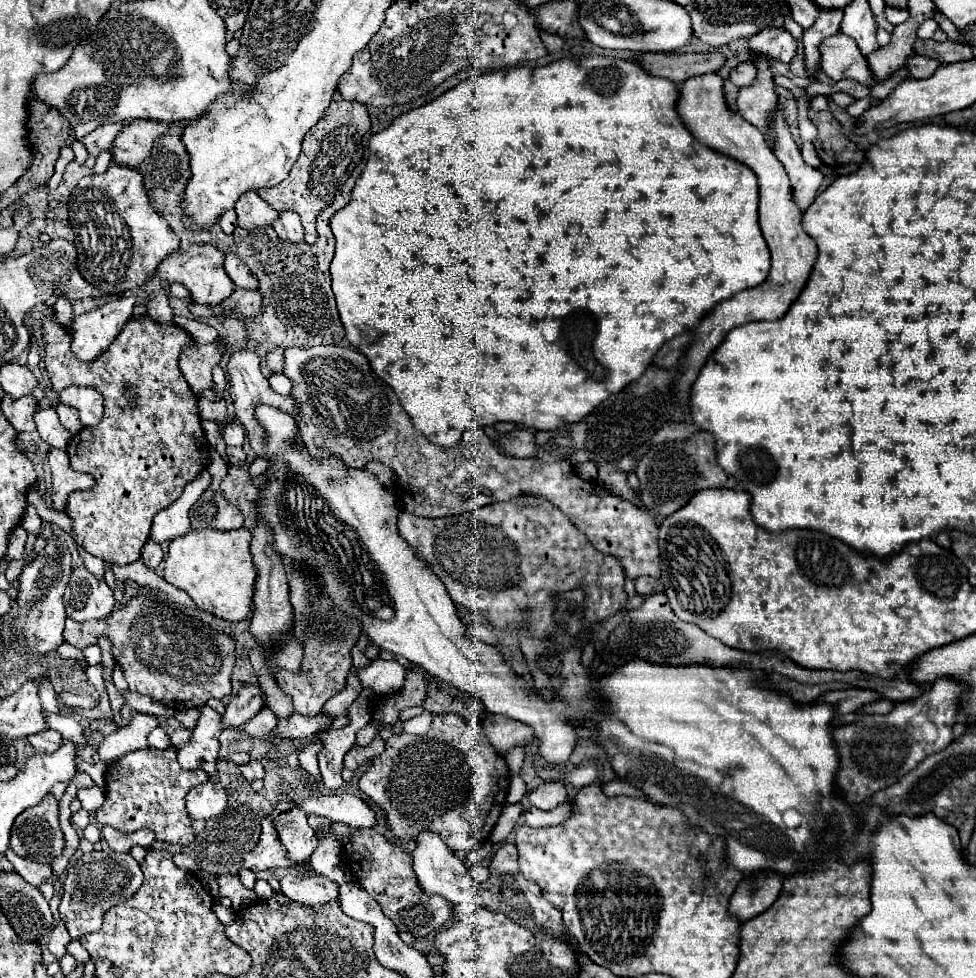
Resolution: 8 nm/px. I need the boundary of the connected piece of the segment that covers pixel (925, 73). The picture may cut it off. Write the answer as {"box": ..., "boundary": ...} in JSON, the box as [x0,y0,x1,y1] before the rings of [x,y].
{"box":[907,56,941,78],"boundary":[[[913,56],[907,60],[907,68],[911,72],[911,78],[929,78],[939,66],[941,66],[939,60],[927,58],[927,56]]]}

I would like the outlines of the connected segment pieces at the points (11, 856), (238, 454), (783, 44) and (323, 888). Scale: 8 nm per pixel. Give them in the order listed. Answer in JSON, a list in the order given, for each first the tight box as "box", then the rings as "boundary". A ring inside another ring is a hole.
[{"box":[5,850,53,886],"boundary":[[[11,850],[5,852],[5,858],[15,866],[15,872],[19,872],[23,876],[23,880],[29,882],[29,884],[33,884],[33,886],[41,886],[53,874],[51,866],[43,866],[43,864],[35,864],[35,862],[31,862],[27,858],[19,858]]]},{"box":[225,446,245,466],"boundary":[[[227,446],[225,454],[227,454],[227,462],[229,462],[229,464],[233,464],[233,466],[239,466],[239,464],[243,464],[243,462],[245,462],[245,452],[243,452],[243,448]]]},{"box":[749,32,797,62],"boundary":[[[763,32],[759,36],[749,38],[749,50],[757,56],[767,56],[777,62],[789,62],[795,56],[797,42],[789,32]]]},{"box":[281,876,339,906],"boundary":[[[283,876],[281,892],[305,906],[317,906],[339,900],[339,886],[327,876],[309,876],[309,878]]]}]

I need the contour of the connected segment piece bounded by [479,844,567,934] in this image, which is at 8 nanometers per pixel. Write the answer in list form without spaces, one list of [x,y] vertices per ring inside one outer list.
[[[505,844],[497,850],[497,854],[493,856],[491,864],[489,864],[489,882],[485,886],[481,886],[479,890],[479,902],[491,910],[491,912],[499,912],[505,916],[515,916],[515,922],[531,932],[537,932],[541,928],[549,930],[549,932],[567,932],[565,924],[561,920],[561,912],[557,908],[553,908],[551,904],[547,904],[547,900],[543,900],[541,896],[541,888],[527,882],[523,878],[523,874],[519,872],[517,866],[517,848],[515,844]]]

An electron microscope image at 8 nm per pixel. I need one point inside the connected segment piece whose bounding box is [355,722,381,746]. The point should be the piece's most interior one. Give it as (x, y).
(364, 737)

